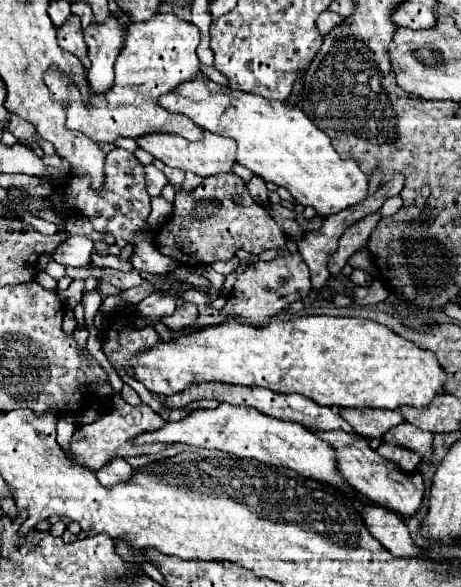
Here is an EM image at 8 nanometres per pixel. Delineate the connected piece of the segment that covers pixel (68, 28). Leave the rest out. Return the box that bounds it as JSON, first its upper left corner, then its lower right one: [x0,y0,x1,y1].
[58,16,90,68]

